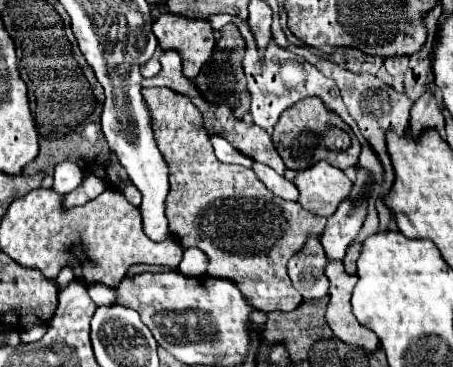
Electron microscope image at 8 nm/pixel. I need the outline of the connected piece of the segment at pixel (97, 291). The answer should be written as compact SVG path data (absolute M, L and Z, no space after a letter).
M91 285L89 293L97 305L111 305L111 301L115 297L115 289L107 287L107 285Z

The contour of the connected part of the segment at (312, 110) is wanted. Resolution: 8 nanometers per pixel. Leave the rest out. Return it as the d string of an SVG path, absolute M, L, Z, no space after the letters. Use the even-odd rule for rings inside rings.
M309 97L309 99L305 99L305 101L299 101L297 105L289 107L289 109L279 117L271 139L273 139L273 145L275 145L277 153L279 153L281 159L285 161L285 165L287 165L289 169L293 169L293 171L303 171L303 169L315 165L317 161L327 161L329 165L345 171L345 169L357 165L359 151L361 151L359 141L355 139L355 135L353 135L353 131L349 129L349 125L343 123L341 117L337 117L335 113L329 113L329 111L325 109L325 105L321 105L321 101L317 101L317 97ZM331 127L339 127L339 129L343 129L343 131L347 131L347 133L351 135L351 147L349 147L347 151L329 151L329 149L325 149L325 145L323 145L323 135L325 135L325 131L331 129Z

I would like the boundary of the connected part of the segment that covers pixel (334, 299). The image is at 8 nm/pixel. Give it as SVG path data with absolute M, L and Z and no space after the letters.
M333 263L327 265L325 269L331 289L329 289L329 305L327 305L327 325L331 331L347 345L361 347L365 351L375 351L379 347L377 335L361 325L357 325L357 319L351 313L351 291L357 283L357 277L347 275L343 269L343 263Z

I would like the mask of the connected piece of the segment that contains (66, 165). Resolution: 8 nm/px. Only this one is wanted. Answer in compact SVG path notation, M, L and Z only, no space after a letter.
M61 161L61 163L57 163L53 175L55 175L53 191L57 191L57 193L69 193L69 191L73 191L81 183L81 179L83 179L83 171L73 161Z

